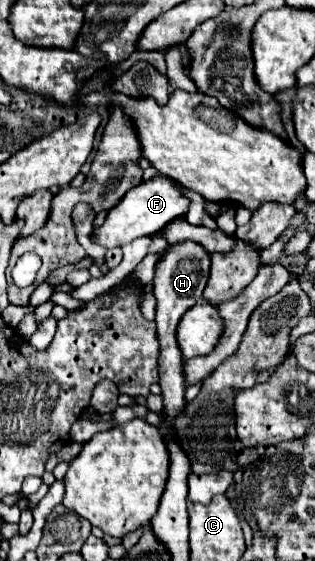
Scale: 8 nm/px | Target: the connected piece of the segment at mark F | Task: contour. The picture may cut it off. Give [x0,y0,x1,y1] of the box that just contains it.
[93,174,189,248]

